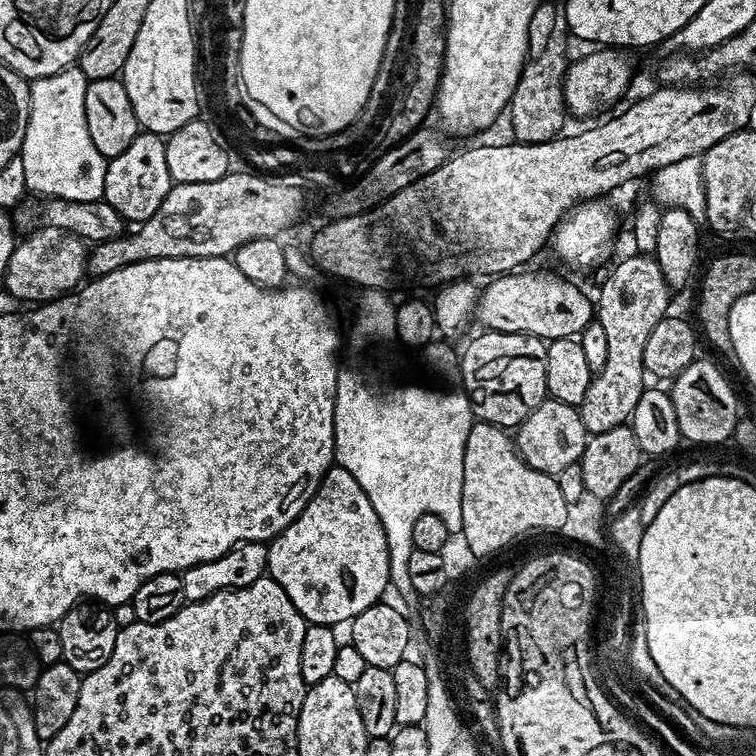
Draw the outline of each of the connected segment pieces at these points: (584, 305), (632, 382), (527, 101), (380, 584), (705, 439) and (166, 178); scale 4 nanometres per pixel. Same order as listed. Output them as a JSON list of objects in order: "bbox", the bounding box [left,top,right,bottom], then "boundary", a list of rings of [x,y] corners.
[{"bbox":[474,270,594,342],"boundary":[[[517,270],[507,274],[501,274],[489,279],[488,284],[478,296],[478,303],[474,313],[475,323],[480,323],[481,329],[490,332],[525,332],[531,336],[537,336],[545,342],[549,340],[571,340],[579,337],[586,325],[594,320],[594,300],[587,296],[576,284],[555,276],[552,272],[528,272],[529,270]]]},{"bbox":[579,254,670,433],"boundary":[[[631,254],[607,269],[608,277],[598,296],[598,323],[606,334],[606,366],[593,375],[586,398],[579,404],[580,417],[588,433],[627,425],[646,387],[644,355],[646,341],[662,317],[669,315],[670,289],[652,254]]]},{"bbox":[508,2,570,143],"boundary":[[[552,2],[538,6],[538,10],[534,10],[534,18],[530,18],[528,57],[508,107],[517,143],[546,142],[565,131],[564,116],[568,111],[564,106],[564,80],[570,63],[568,40],[570,33],[563,11],[557,5],[555,8]]]},{"bbox":[267,466,390,626],"boundary":[[[333,466],[329,468],[326,475],[322,478],[322,482],[318,486],[318,490],[314,494],[314,498],[310,498],[310,502],[302,510],[302,514],[298,514],[298,518],[294,518],[294,522],[290,522],[290,526],[286,526],[286,530],[282,530],[282,534],[278,534],[268,544],[268,571],[267,575],[278,582],[278,586],[282,586],[282,590],[286,590],[286,594],[290,598],[290,602],[294,602],[294,606],[304,615],[308,624],[326,624],[329,626],[337,626],[336,624],[347,625],[358,614],[362,614],[362,610],[366,610],[370,606],[374,606],[383,596],[380,596],[390,588],[388,579],[388,551],[386,550],[386,534],[382,530],[382,522],[378,522],[378,514],[374,514],[374,506],[370,506],[370,498],[366,498],[366,494],[362,490],[362,486],[358,486],[354,474],[350,474],[350,470]]]},{"bbox":[670,358,739,444],"boundary":[[[697,358],[671,383],[670,395],[678,419],[681,437],[688,443],[718,444],[729,441],[739,420],[738,400],[736,394],[712,362]]]},{"bbox":[103,130,173,222],"boundary":[[[141,130],[122,154],[108,160],[103,200],[114,206],[126,222],[143,222],[158,210],[158,206],[162,206],[162,198],[166,198],[173,183],[170,166],[166,166],[165,137]]]}]

